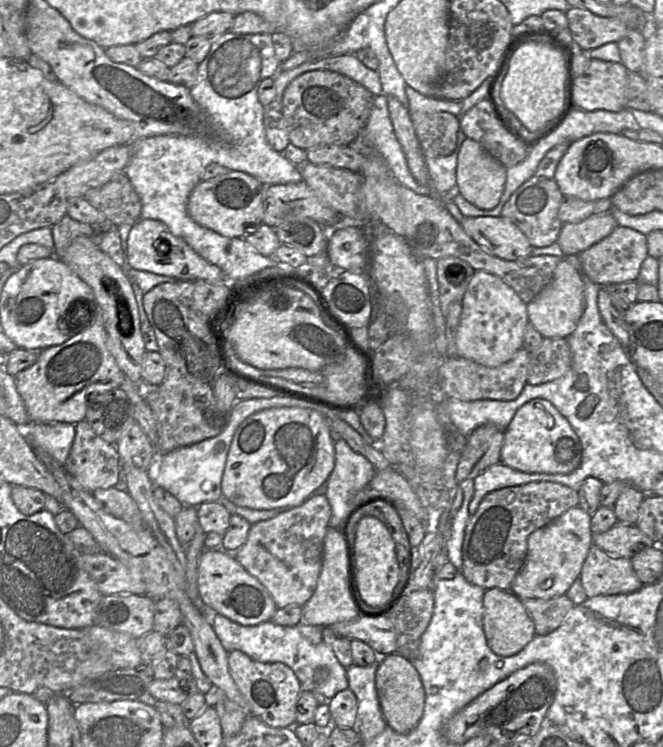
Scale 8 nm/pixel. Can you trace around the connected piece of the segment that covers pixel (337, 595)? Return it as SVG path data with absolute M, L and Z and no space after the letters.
M342 524L339 529L328 527L324 542L321 571L317 580L316 588L310 599L301 607L302 621L309 625L328 627L338 622L350 621L358 616L356 609L356 600L354 598L354 581L352 582L349 560L347 554L347 545L342 530Z

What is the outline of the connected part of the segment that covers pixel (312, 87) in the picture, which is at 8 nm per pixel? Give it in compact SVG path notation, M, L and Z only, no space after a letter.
M314 70L300 75L287 86L283 97L282 112L290 142L304 150L331 144L352 144L367 124L375 96L361 84L337 72Z

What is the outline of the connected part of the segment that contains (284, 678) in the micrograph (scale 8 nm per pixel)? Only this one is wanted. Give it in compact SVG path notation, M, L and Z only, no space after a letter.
M239 650L228 652L228 664L230 674L248 702L252 715L273 728L293 728L297 725L296 706L302 688L291 668L281 662L255 661Z

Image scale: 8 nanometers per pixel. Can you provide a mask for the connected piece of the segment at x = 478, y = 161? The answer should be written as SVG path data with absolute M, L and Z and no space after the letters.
M466 138L457 159L458 193L477 208L491 210L504 191L506 169L478 142Z

